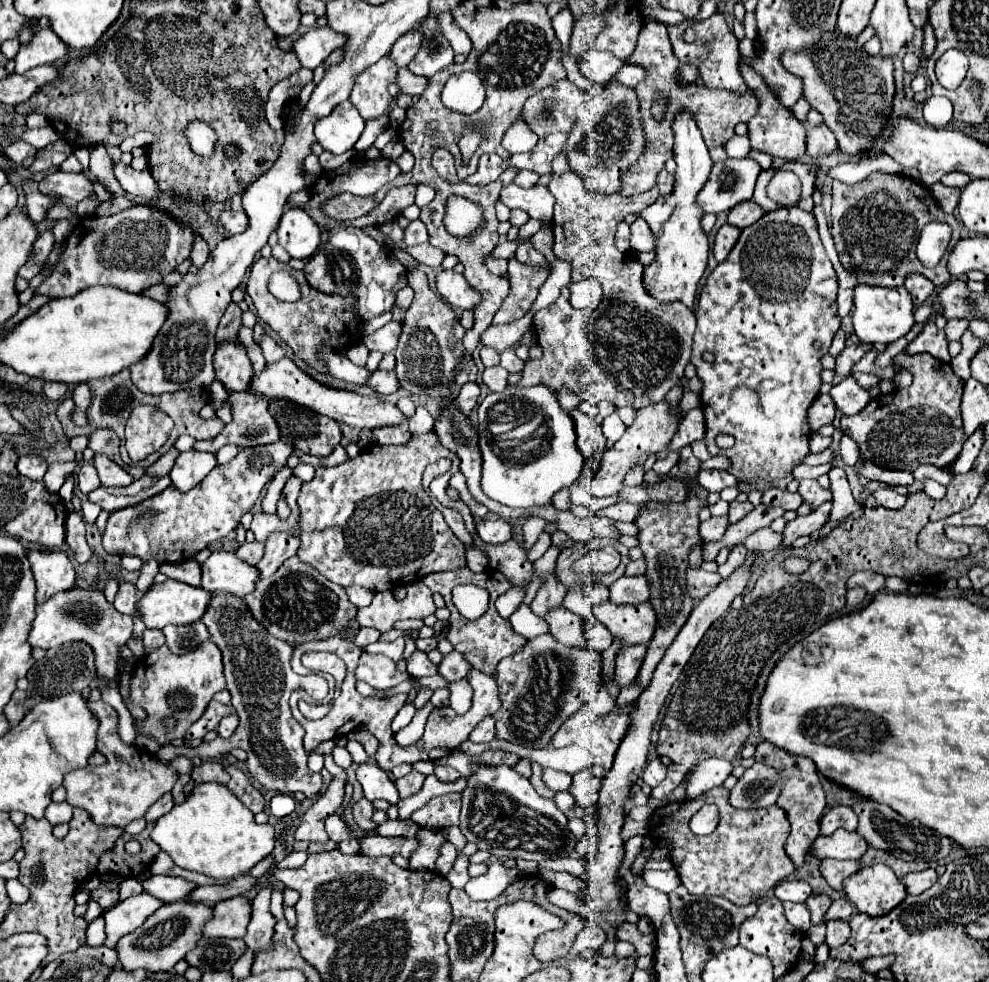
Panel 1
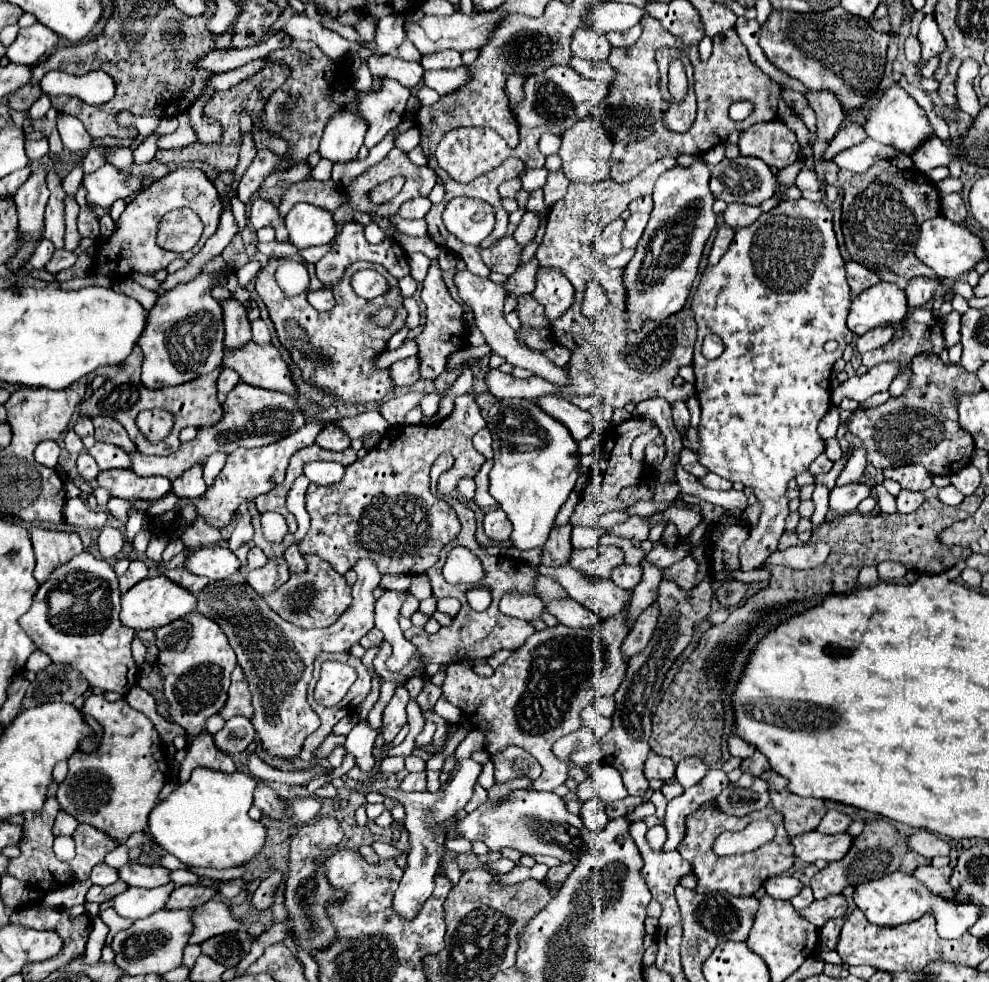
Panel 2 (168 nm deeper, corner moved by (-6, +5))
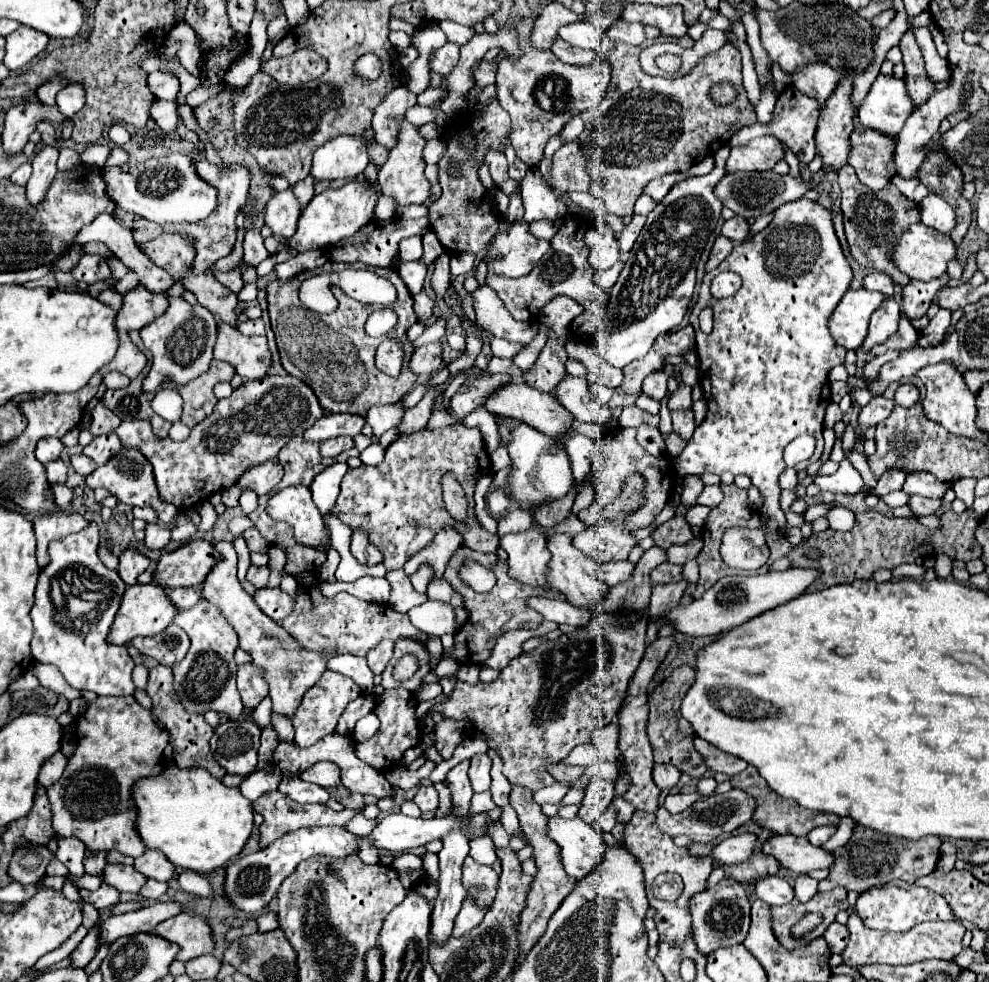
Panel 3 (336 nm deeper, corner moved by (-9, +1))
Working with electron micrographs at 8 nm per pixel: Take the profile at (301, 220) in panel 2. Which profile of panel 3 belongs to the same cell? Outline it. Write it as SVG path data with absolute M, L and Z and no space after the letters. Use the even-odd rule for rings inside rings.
M365 178L353 180L339 190L321 192L303 210L303 214L299 218L299 230L289 240L289 246L295 248L297 252L323 250L323 248L327 248L339 240L353 236L357 230L361 230L365 224L369 224L373 220L373 210L375 210L377 200L379 200L377 184L369 184Z

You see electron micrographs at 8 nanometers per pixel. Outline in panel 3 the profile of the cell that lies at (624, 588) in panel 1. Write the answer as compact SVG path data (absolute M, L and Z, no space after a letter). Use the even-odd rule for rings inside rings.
M611 560L599 566L599 580L607 586L615 586L621 580L627 580L629 572L633 572L633 564L629 560Z

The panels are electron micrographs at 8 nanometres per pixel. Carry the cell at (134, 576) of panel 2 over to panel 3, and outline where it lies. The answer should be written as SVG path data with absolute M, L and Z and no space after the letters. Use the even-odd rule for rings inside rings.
M127 548L119 554L119 566L117 566L117 572L121 576L121 580L127 584L127 586L133 586L137 576L143 574L147 568L149 568L151 560L143 554L139 554L135 548Z

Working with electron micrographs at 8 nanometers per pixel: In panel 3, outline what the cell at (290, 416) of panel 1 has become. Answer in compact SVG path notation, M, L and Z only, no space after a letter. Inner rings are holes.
M331 438L331 440L321 442L321 456L335 458L337 454L341 454L341 452L345 452L345 450L349 450L353 446L355 446L353 438Z

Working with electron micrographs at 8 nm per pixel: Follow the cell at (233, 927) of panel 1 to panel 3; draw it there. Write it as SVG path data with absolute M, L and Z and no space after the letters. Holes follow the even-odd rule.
M181 912L173 918L163 920L161 924L157 924L153 934L177 944L177 960L181 962L187 962L201 954L209 954L213 950L213 940L209 936L209 926L205 918L191 912Z

